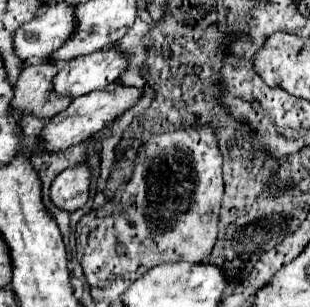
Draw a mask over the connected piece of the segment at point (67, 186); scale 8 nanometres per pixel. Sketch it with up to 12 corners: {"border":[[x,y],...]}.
{"border":[[87,163],[61,171],[51,201],[77,211],[89,199],[93,173]]}

